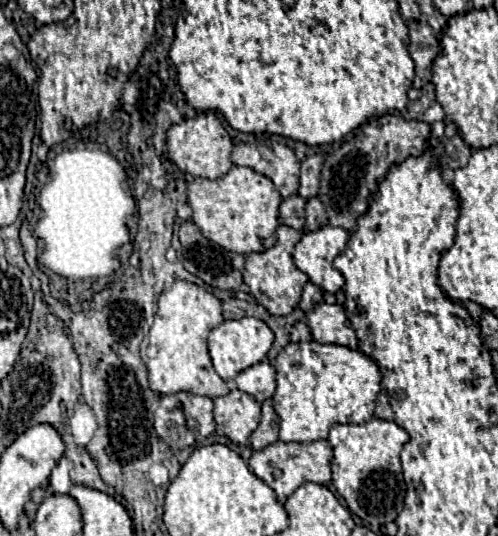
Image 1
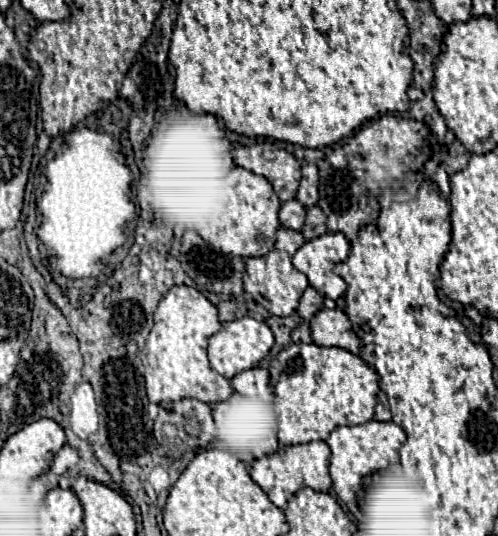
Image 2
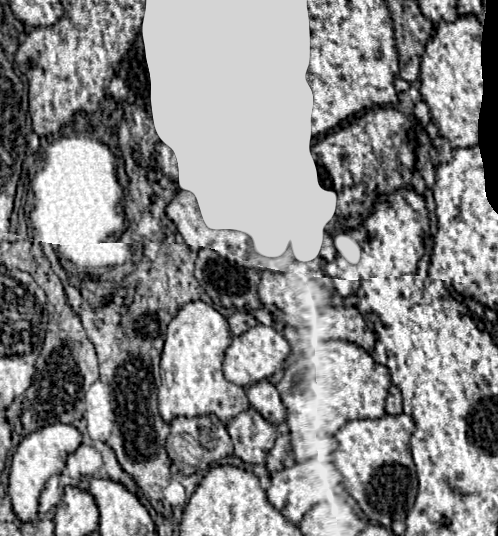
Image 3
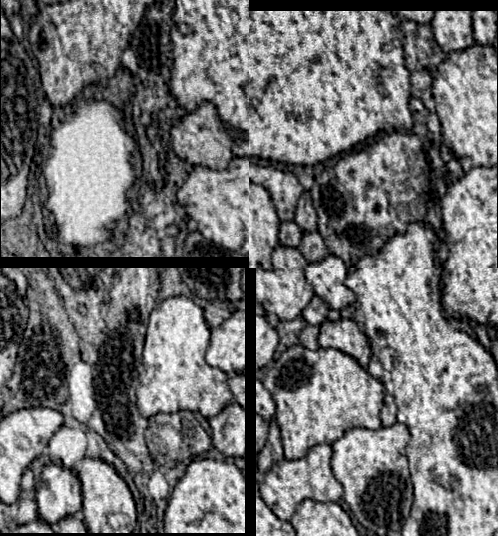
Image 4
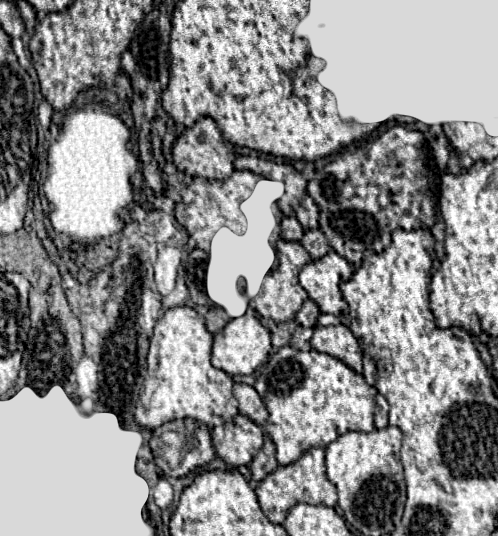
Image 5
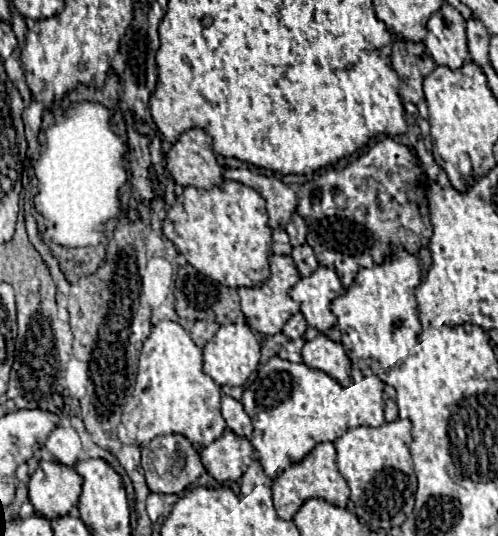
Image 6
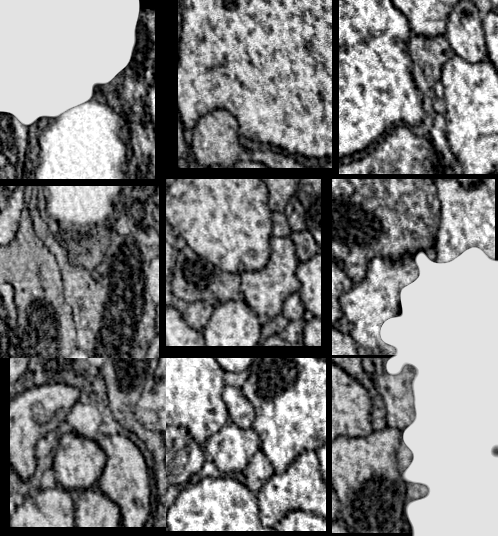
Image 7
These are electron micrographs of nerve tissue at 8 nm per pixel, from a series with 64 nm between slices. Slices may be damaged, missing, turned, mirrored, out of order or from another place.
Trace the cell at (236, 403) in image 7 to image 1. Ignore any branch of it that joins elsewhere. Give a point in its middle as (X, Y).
(260, 380)

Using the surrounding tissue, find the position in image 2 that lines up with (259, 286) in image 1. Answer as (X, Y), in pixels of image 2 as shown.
(259, 286)

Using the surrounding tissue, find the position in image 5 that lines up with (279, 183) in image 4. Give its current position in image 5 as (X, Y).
(280, 173)

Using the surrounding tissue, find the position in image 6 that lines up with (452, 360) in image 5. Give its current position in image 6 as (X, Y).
(463, 350)

